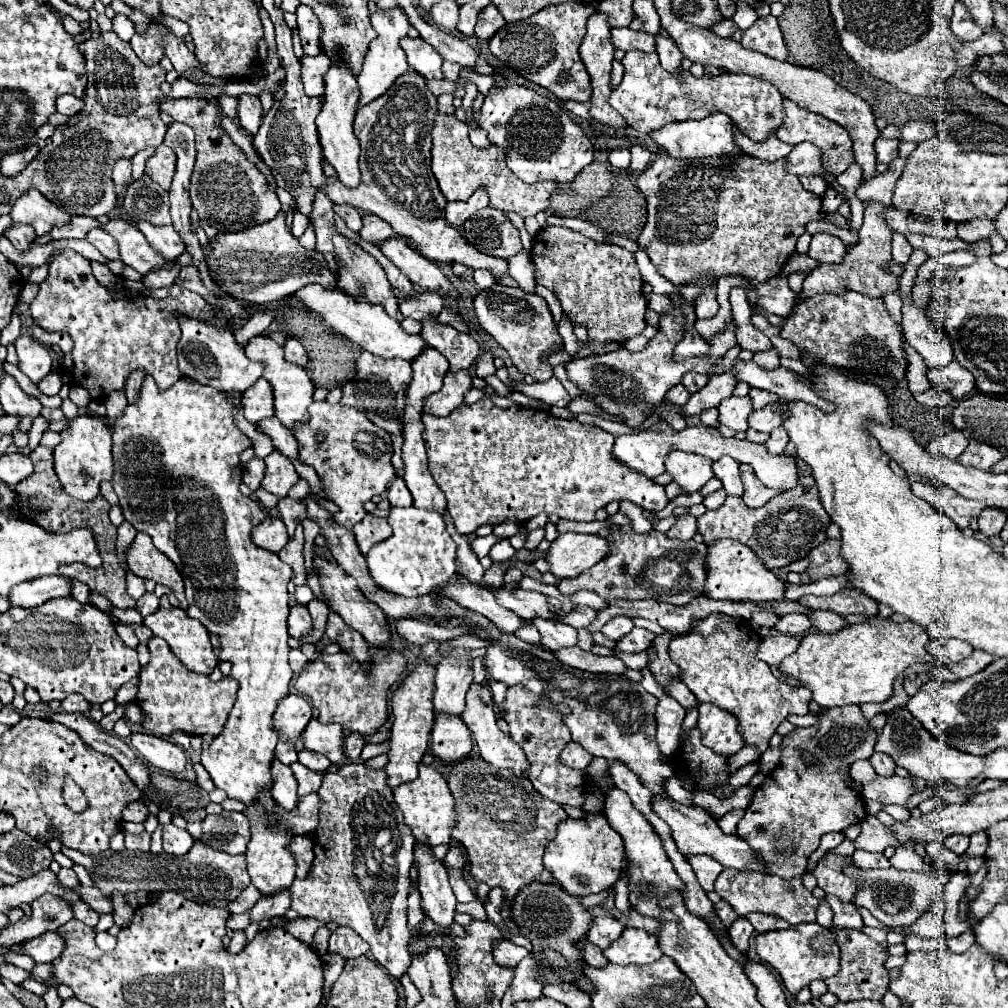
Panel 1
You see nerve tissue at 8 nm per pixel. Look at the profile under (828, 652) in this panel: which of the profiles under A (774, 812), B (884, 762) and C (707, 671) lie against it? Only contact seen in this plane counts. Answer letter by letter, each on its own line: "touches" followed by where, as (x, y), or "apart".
A: touches (842, 706)
B: apart
C: touches (809, 689)

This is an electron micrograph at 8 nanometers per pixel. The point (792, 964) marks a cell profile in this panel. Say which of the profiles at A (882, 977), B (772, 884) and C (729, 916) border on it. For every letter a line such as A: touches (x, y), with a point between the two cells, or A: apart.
A: touches (839, 958)
B: touches (802, 923)
C: apart

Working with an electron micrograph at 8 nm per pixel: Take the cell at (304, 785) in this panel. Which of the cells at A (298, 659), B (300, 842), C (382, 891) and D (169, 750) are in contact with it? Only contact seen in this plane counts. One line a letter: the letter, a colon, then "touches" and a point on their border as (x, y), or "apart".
A: apart
B: apart
C: touches (320, 783)
D: apart

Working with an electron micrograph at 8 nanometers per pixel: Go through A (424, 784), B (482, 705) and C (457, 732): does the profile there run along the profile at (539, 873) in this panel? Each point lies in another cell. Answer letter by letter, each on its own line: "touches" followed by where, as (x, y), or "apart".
A: touches (454, 802)
B: touches (501, 768)
C: touches (456, 763)

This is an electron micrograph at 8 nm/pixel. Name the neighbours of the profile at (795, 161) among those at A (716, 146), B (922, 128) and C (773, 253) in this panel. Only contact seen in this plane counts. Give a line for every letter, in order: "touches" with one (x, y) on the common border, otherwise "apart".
A: apart
B: apart
C: touches (788, 171)

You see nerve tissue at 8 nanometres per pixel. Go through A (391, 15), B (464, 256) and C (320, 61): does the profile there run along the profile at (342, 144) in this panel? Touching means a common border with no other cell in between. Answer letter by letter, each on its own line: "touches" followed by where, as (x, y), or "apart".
A: touches (358, 91)
B: touches (358, 156)
C: touches (323, 76)

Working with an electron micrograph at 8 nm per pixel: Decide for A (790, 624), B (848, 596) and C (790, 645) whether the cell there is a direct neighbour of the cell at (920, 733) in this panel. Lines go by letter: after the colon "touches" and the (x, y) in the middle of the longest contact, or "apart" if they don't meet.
A: apart
B: apart
C: apart

